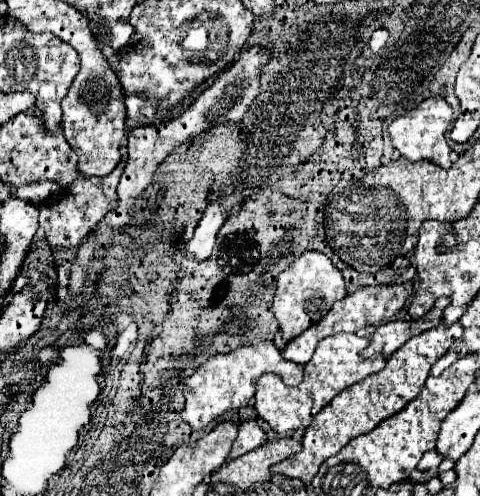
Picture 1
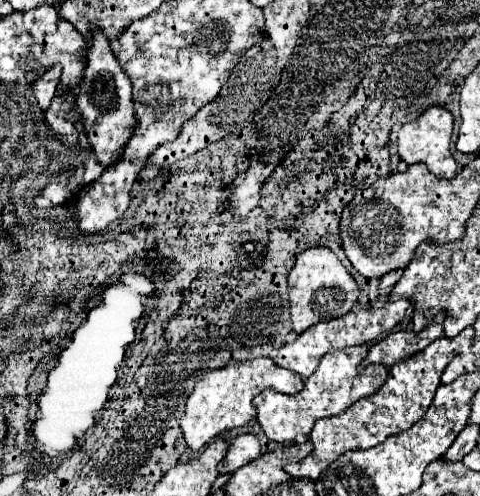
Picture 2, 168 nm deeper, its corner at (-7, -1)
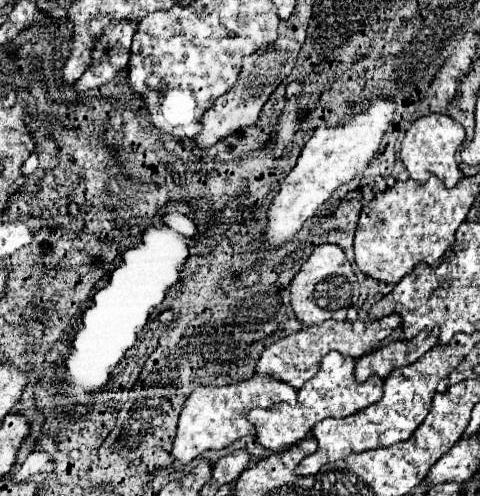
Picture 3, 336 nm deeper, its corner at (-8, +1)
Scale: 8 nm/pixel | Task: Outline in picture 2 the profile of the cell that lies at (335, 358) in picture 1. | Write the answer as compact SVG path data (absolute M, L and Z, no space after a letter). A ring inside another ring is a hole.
M355 345L351 349L331 351L322 357L317 371L305 381L303 391L299 391L297 395L283 395L275 393L273 389L265 389L259 397L255 397L257 421L267 433L267 437L271 441L291 443L297 435L311 433L317 419L339 415L357 399L375 393L387 379L387 367L385 365L363 367L361 363L367 353L369 345Z

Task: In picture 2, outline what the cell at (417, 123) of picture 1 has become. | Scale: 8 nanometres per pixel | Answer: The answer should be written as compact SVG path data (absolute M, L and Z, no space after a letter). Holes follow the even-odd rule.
M431 105L421 117L417 117L411 123L405 123L399 129L399 143L397 143L399 157L409 165L425 163L433 175L451 179L457 175L457 163L451 155L451 133L453 133L453 115L439 105Z

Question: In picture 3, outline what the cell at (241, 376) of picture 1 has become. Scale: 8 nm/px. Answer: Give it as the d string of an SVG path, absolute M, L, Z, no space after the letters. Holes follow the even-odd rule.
M254 375L252 379L240 381L236 385L226 385L226 387L196 387L192 395L186 399L186 405L180 413L178 421L178 431L174 437L174 447L172 455L182 463L188 465L196 457L200 457L204 451L220 451L234 441L246 437L252 433L252 423L246 419L250 407L274 407L276 403L288 401L290 405L296 403L296 391L270 377L260 377Z

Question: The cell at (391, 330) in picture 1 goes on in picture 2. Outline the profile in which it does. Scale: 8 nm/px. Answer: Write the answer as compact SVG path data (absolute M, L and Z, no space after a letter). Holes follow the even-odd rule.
M395 331L385 335L381 341L375 341L369 349L369 355L363 363L383 363L385 367L391 367L395 361L411 357L413 353L421 351L423 339L415 331Z

